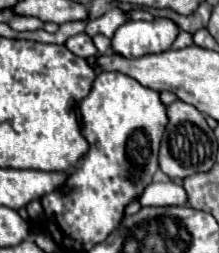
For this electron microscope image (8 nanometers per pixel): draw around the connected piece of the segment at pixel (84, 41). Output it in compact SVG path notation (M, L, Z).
M76 34L76 36L68 38L66 48L68 48L72 54L80 56L80 58L92 58L92 56L96 56L96 46L94 46L92 38L86 36L86 34Z

